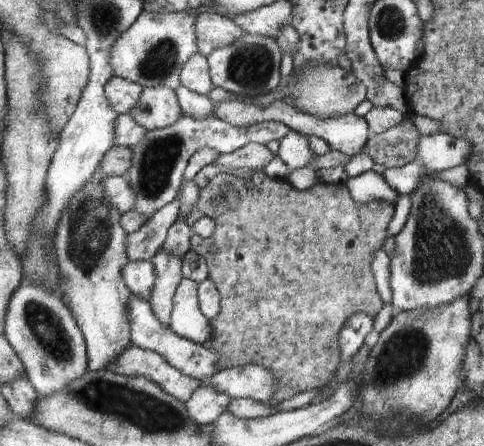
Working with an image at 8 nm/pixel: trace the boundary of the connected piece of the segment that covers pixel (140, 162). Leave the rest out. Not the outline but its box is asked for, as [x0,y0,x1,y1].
[123,114,290,219]

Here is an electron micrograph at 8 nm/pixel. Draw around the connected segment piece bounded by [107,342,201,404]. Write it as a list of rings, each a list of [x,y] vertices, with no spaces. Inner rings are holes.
[[[130,342],[107,371],[127,378],[141,377],[154,382],[169,396],[186,403],[201,386],[196,377],[188,377],[172,367],[162,356]]]

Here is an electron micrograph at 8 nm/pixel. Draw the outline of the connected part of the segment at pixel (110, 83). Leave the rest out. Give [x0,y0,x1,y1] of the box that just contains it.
[103,76,143,115]

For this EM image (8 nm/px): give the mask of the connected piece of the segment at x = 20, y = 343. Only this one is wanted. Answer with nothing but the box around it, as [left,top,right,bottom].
[3,282,88,397]

